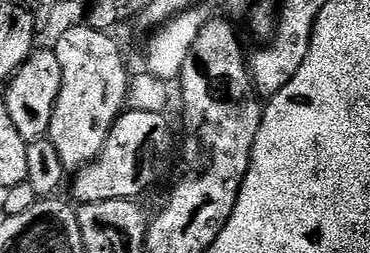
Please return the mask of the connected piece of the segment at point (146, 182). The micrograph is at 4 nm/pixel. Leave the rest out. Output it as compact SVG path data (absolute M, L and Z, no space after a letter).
M140 110L122 112L111 126L111 134L100 154L87 166L76 169L72 199L82 205L141 198L157 176L157 160L163 159L173 144L165 118L162 113Z

